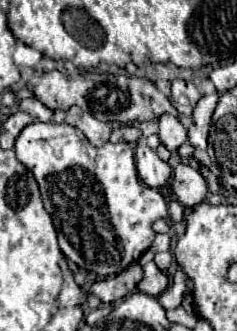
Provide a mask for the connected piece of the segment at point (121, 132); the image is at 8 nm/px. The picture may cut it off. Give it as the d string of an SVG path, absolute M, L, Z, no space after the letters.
M136 126L116 128L110 136L110 142L136 142L140 138L140 130Z

